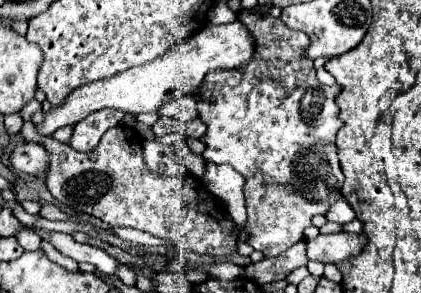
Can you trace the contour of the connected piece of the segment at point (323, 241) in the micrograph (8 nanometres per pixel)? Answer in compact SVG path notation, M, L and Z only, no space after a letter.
M319 234L315 238L307 238L307 258L317 260L321 264L335 264L341 260L347 260L349 256L355 256L363 242L363 234Z

